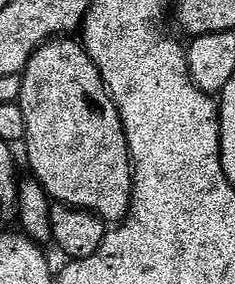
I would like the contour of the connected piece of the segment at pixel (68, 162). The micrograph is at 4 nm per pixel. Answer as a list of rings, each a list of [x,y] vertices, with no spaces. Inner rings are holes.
[[[57,38],[43,44],[30,58],[20,81],[22,90],[18,103],[22,118],[26,118],[24,140],[28,144],[31,175],[57,205],[91,213],[108,226],[119,225],[132,205],[132,159],[128,156],[120,111],[83,43],[76,41],[75,44],[72,38]]]

